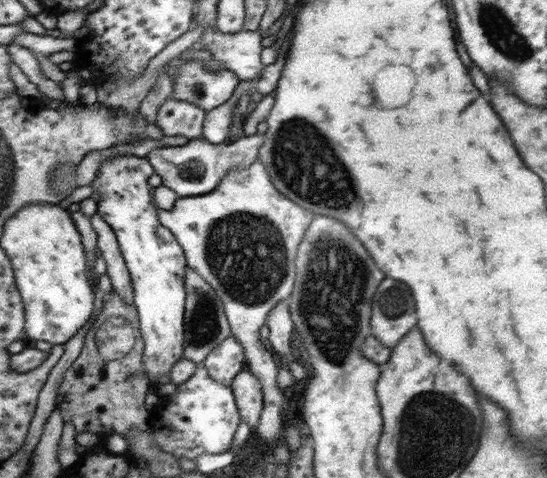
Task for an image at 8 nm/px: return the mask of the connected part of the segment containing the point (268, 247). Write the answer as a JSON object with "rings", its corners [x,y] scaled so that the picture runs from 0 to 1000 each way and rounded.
{"rings":[[[473,331],[457,341],[452,354],[430,354],[411,362],[397,393],[384,404],[324,416],[314,441],[285,433],[285,446],[291,467],[313,483],[335,521],[340,556],[375,582],[377,592],[382,592],[406,626],[422,701],[441,715],[444,736],[448,736],[450,768],[479,805],[483,847],[468,904],[488,927],[488,939],[495,946],[506,935],[506,927],[519,918],[521,883],[517,881],[523,879],[525,831],[506,808],[510,772],[506,772],[499,745],[477,713],[473,692],[486,678],[492,655],[512,632],[525,630],[536,609],[543,521],[550,500],[558,496],[558,483],[572,462],[576,446],[547,433],[532,416],[521,416],[521,408],[514,408],[506,400],[492,360]]]}

